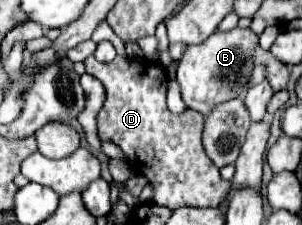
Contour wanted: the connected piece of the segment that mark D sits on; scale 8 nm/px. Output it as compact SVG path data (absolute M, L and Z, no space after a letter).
M92 55L84 61L86 73L96 77L104 89L106 89L106 101L96 117L98 121L98 135L102 139L110 139L116 143L124 155L128 165L132 167L134 173L142 173L150 179L154 185L154 201L158 205L166 205L168 209L178 209L184 205L190 207L218 207L222 197L228 193L228 181L220 177L218 167L212 165L212 161L206 157L202 149L202 123L204 115L198 111L184 111L180 117L172 115L166 107L166 69L158 63L150 63L146 59L126 59L126 57L116 57L112 63L100 63Z

